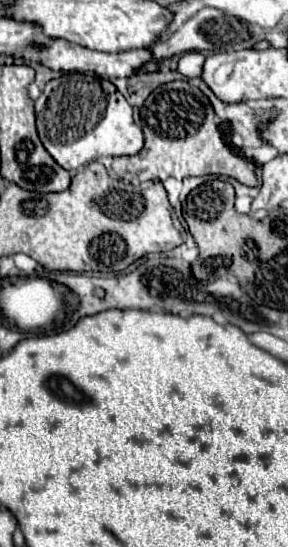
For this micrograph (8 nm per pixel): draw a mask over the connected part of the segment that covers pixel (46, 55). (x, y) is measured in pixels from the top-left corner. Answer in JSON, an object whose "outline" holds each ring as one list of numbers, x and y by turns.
{"outline":[[52,39,52,45,46,49,38,51,40,55,40,63,54,69,54,71,92,71,96,75,100,75,102,79,110,79,110,77,132,77,136,73,140,73,148,63,160,63,154,59,154,55,148,49,138,49,138,51,124,51,124,53,102,53,102,51,90,51,82,45,76,43,68,43,64,39]]}

